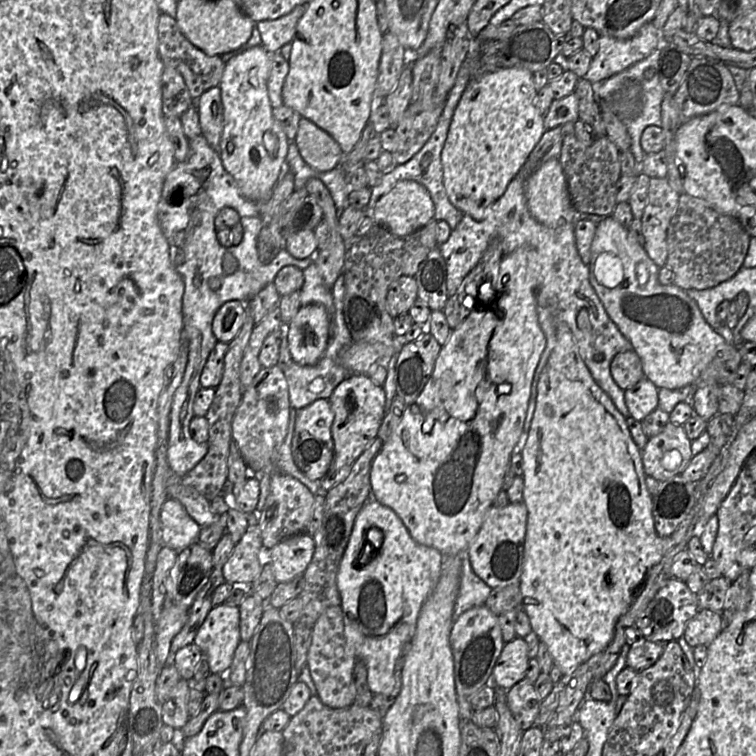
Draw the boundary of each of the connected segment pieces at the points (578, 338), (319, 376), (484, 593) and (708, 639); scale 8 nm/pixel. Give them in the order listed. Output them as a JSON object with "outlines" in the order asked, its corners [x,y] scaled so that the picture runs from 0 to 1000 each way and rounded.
{"outlines":[[[[690,221],[672,245],[668,255],[646,275],[639,291],[631,292],[614,283],[593,317],[578,325],[591,351],[593,393],[603,388],[614,368],[632,349],[652,316],[661,317],[667,339],[685,329],[709,333],[704,335],[701,345],[710,345],[716,352],[708,394],[713,429],[722,446],[722,458],[704,503],[692,573],[685,585],[688,597],[697,583],[702,566],[714,495],[735,455],[737,426],[746,426],[754,435],[765,464],[790,509],[808,526],[827,554],[833,552],[827,529],[823,526],[823,515],[808,497],[807,481],[816,467],[837,463],[837,458],[807,422],[780,374],[780,353],[770,345],[763,331],[761,296],[726,302],[709,292],[700,279],[690,275],[694,241],[705,229],[706,226],[694,226]]],[[[451,361],[438,381],[443,406],[443,418],[437,435],[437,446],[433,460],[423,478],[413,484],[399,484],[386,479],[378,489],[374,489],[381,507],[384,536],[397,542],[421,528],[435,528],[442,515],[463,495],[448,481],[448,467],[456,459],[467,454],[466,444],[458,431],[454,417],[454,394],[456,388],[455,365]]],[[[618,731],[608,734],[611,734],[608,776],[599,808],[599,824],[615,808],[640,800],[651,780],[627,758]]],[[[926,806],[909,824],[903,844],[915,857],[925,853],[938,854],[956,831],[955,811]]]]}

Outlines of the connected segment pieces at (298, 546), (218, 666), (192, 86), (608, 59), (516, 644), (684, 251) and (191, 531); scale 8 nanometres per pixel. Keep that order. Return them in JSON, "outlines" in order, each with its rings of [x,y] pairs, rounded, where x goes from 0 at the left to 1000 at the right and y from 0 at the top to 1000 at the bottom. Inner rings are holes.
{"outlines":[[[[401,704],[373,714],[358,726],[348,722],[345,737],[349,738],[349,746],[358,745],[365,769],[373,771],[382,770],[403,757],[415,728],[414,710]]],[[[302,799],[280,803],[257,844],[257,851],[274,870],[280,892],[299,892],[302,889],[317,849],[317,807],[316,803]]],[[[217,17],[209,28],[209,67],[218,89],[230,90],[241,99],[258,134],[274,119],[290,114],[298,90],[292,74],[276,73],[258,62],[241,44],[233,25]]],[[[862,29],[852,32],[844,44],[832,52],[795,46],[791,69],[783,75],[772,103],[782,110],[804,104],[857,75],[876,60],[876,53],[877,40],[869,38]]],[[[683,843],[668,851],[653,881],[649,903],[657,911],[673,913],[696,896],[700,869],[694,845]]],[[[905,254],[882,304],[881,352],[892,361],[892,376],[905,385],[931,384],[967,369],[983,352],[992,316],[972,286],[958,283],[934,266]]],[[[221,659],[212,676],[213,710],[217,722],[238,730],[261,717],[266,696],[247,679],[241,667]]]]}

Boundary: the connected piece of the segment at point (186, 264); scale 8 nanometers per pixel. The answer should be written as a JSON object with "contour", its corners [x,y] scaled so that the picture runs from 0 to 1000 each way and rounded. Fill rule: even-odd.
{"contour":[[[267,179],[250,184],[251,206],[245,214],[231,214],[231,220],[221,231],[209,269],[208,284],[213,302],[224,321],[225,341],[231,357],[243,373],[243,389],[241,396],[241,417],[243,444],[249,452],[249,476],[241,504],[233,515],[226,536],[225,561],[222,573],[221,607],[225,620],[234,628],[243,630],[255,620],[274,601],[275,585],[258,585],[250,571],[250,563],[257,549],[255,536],[261,519],[266,513],[265,497],[278,466],[288,452],[280,439],[282,421],[288,409],[299,399],[313,397],[328,399],[336,390],[344,386],[353,376],[361,374],[366,361],[377,352],[388,351],[398,357],[407,353],[414,340],[392,343],[380,331],[372,331],[362,343],[348,349],[343,344],[340,317],[347,303],[347,291],[343,286],[343,270],[329,266],[317,255],[310,235],[296,224],[288,198],[282,197]],[[298,274],[308,275],[317,286],[321,300],[321,316],[316,324],[295,327],[286,315],[283,291],[290,279]],[[279,366],[290,366],[292,378],[287,384],[279,384],[275,372]]]}

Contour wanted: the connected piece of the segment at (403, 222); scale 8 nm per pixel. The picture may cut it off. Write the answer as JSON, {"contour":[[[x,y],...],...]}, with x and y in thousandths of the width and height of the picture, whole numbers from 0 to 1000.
{"contour":[[[548,238],[528,239],[495,272],[496,296],[525,313],[536,313],[574,288],[575,274],[565,250]]]}

